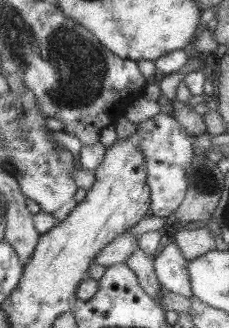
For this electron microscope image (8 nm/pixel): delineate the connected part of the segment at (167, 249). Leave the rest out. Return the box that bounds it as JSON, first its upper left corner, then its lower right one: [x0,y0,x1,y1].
[153,242,193,299]

